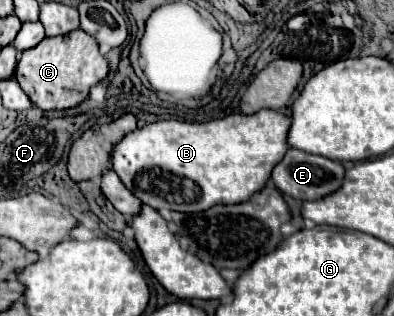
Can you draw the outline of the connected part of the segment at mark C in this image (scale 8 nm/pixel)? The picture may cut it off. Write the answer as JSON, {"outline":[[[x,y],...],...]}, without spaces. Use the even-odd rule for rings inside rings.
{"outline":[[[74,30],[62,38],[44,38],[36,48],[22,52],[16,80],[34,106],[42,110],[68,110],[88,98],[88,92],[108,76],[108,60],[98,52],[98,42],[84,30]]]}

